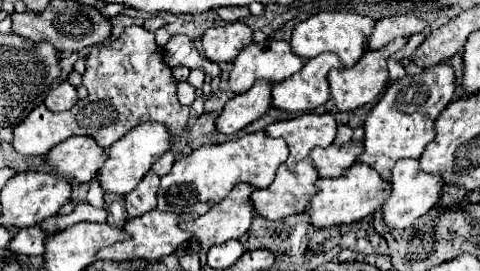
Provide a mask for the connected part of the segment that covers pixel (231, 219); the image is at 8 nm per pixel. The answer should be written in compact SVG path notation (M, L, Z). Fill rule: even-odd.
M239 183L211 211L197 217L197 221L179 223L179 227L191 231L201 241L203 249L209 249L211 245L221 245L229 239L239 239L249 231L255 217L255 207L249 197L251 193L253 185Z

